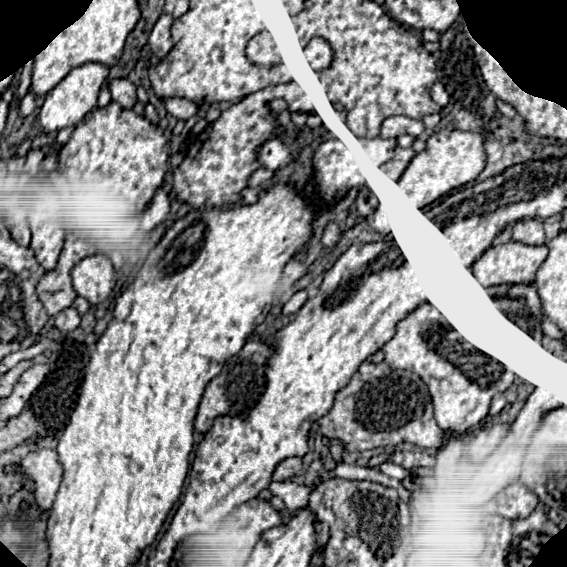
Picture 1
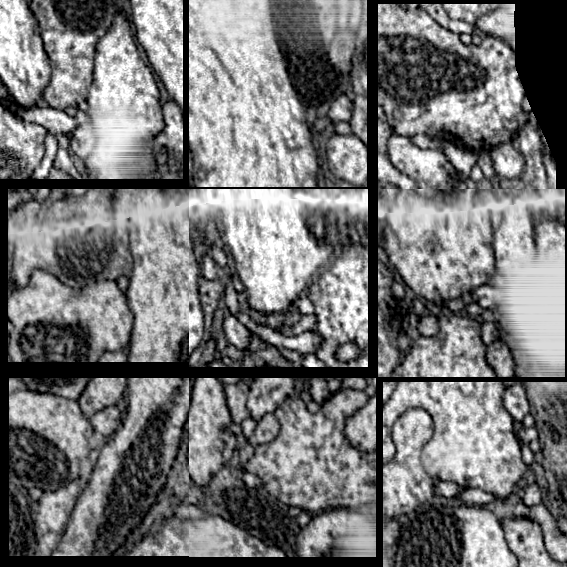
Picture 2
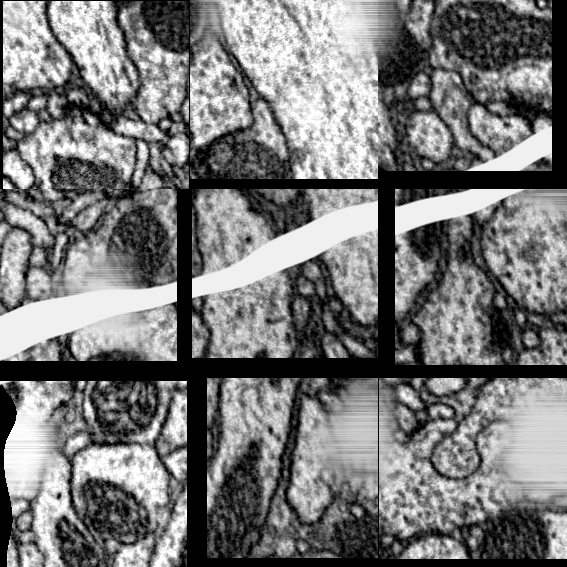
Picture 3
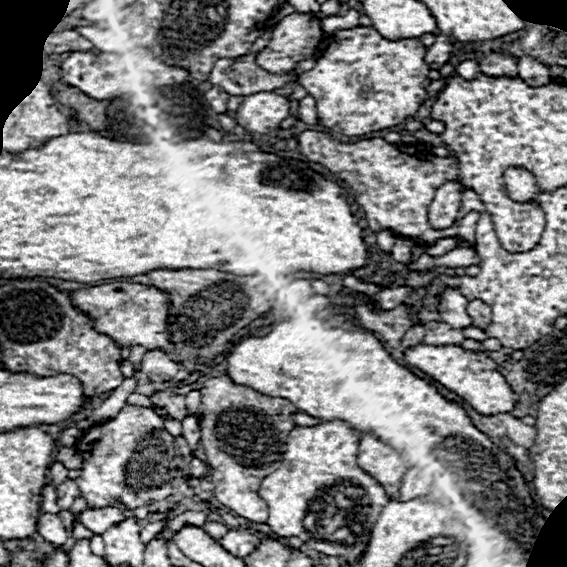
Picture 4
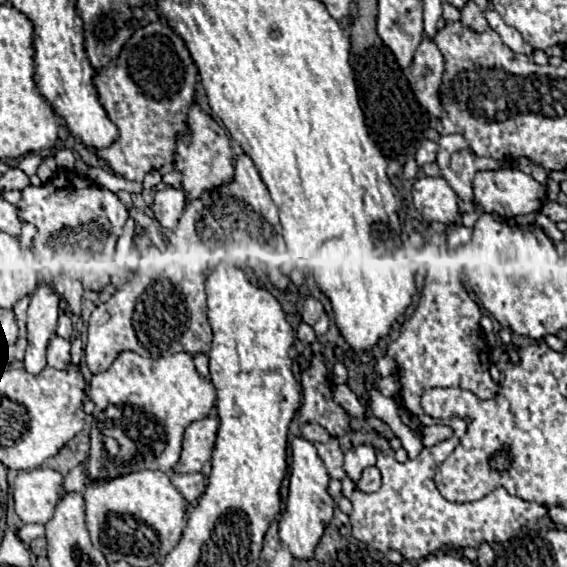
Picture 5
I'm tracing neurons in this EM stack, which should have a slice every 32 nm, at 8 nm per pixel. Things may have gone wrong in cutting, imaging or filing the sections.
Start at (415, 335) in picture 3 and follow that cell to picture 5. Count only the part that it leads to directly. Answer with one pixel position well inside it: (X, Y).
(385, 367)

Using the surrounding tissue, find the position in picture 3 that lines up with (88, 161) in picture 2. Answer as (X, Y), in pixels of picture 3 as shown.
(180, 168)

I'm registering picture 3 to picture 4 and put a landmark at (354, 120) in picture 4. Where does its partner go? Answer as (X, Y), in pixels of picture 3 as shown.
(499, 253)

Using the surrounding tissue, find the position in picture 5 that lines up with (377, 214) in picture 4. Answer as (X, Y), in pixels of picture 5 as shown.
(410, 345)

